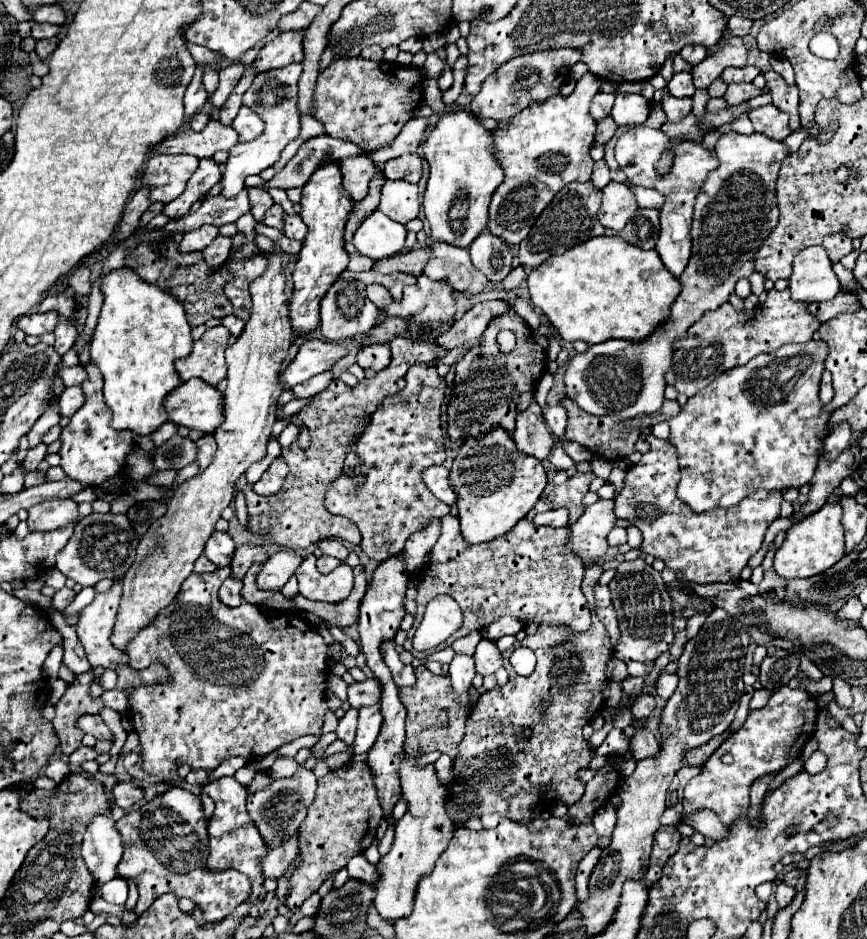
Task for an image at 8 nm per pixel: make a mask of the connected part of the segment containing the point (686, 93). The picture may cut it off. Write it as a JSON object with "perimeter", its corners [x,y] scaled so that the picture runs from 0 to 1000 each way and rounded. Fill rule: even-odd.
{"perimeter":[[[780,78],[773,86],[770,86],[770,97],[777,103],[798,103],[803,93],[798,88],[798,80],[796,78]]]}

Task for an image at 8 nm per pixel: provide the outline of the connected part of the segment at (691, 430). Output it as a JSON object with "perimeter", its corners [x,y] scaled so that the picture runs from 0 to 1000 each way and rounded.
{"perimeter":[[[932,363],[925,367],[909,365],[893,376],[872,378],[860,389],[833,397],[814,414],[794,425],[782,444],[770,446],[773,472],[782,478],[787,499],[782,529],[791,534],[796,542],[810,546],[842,540],[872,521],[925,519],[934,514],[946,487],[946,465],[955,457],[957,446],[957,442],[948,438],[948,427],[943,423],[953,378],[955,367],[950,363]]]}

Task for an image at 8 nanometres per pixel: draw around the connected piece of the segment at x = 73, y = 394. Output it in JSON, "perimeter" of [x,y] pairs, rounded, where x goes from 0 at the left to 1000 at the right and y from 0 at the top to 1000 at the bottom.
{"perimeter":[[[76,412],[69,421],[69,442],[83,444],[97,431],[97,416],[92,412]]]}

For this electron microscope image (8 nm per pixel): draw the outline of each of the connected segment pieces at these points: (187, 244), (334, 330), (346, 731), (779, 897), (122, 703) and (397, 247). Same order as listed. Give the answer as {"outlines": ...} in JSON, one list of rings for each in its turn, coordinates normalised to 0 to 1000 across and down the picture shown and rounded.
{"outlines":[[[[233,240],[231,244],[224,244],[224,246],[212,250],[212,255],[208,257],[208,265],[210,265],[210,269],[235,267],[249,252],[251,252],[251,242],[249,240]]],[[[390,297],[371,318],[369,353],[378,363],[394,363],[413,355],[424,355],[434,346],[434,335],[436,327],[422,316],[422,304],[418,299]]],[[[404,755],[399,757],[399,761],[392,766],[390,776],[388,776],[388,785],[392,789],[397,789],[399,793],[408,791],[408,783],[411,783],[411,768],[413,768],[413,757]]],[[[900,940],[900,942],[895,945],[895,960],[897,960],[900,968],[904,968],[904,966],[916,957],[916,953],[918,953],[918,947],[916,947],[916,945],[909,945],[909,942]]],[[[122,736],[120,740],[118,740],[118,747],[127,753],[127,755],[131,755],[131,757],[136,757],[138,761],[145,761],[148,759],[148,742],[143,740],[143,736]]],[[[431,225],[408,248],[408,263],[413,269],[436,278],[450,272],[457,272],[466,265],[468,242],[452,235],[438,225]]]]}

